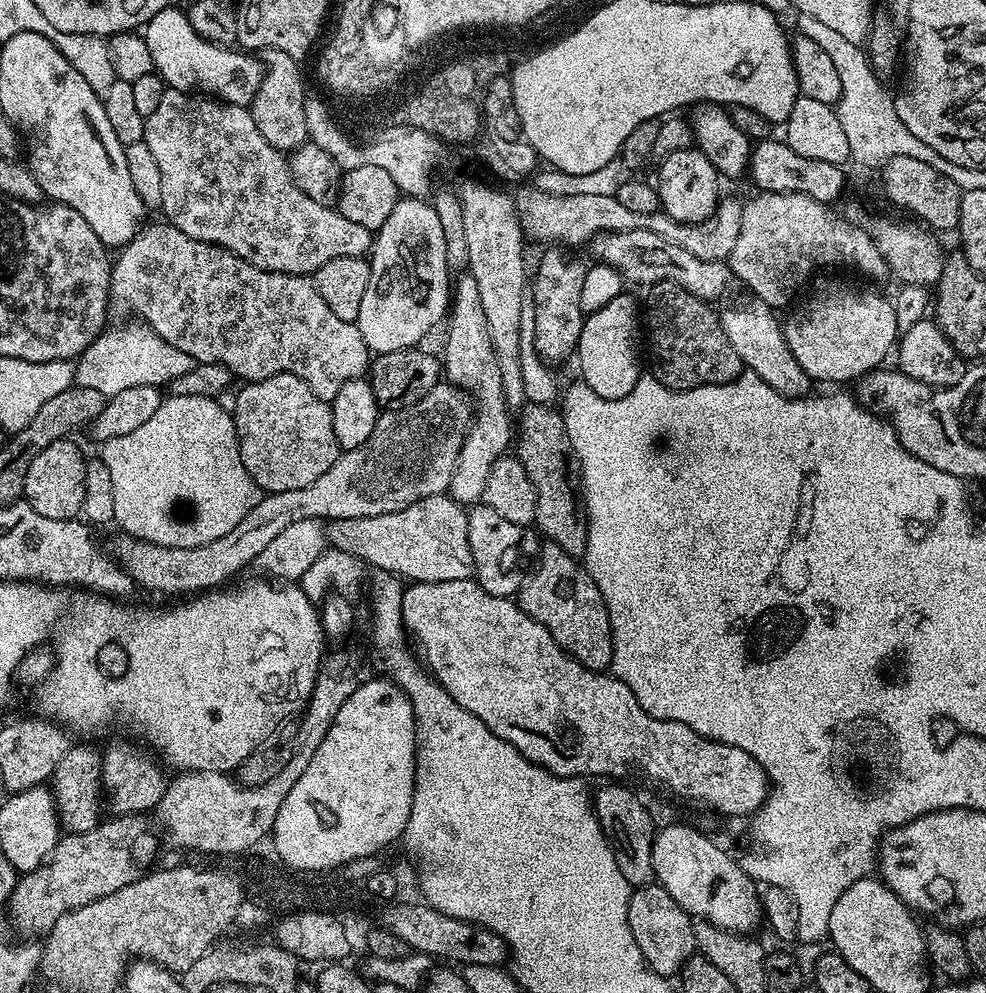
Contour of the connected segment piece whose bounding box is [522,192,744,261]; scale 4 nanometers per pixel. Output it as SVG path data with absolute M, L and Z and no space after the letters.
M547 192L544 196L532 196L532 204L524 204L524 213L522 216L522 224L525 229L536 231L536 236L540 240L544 240L549 236L549 241L559 242L561 245L580 244L583 240L592 242L600 238L605 233L610 232L629 232L635 228L645 228L654 234L662 234L662 238L666 238L682 246L684 250L690 250L690 254L697 255L698 258L706 258L707 260L727 261L734 250L734 242L738 240L738 230L742 226L742 214L744 213L744 204L741 201L721 199L716 206L716 213L704 220L701 224L679 224L674 218L670 218L659 210L654 214L634 214L630 209L622 206L618 202L616 196L607 196L606 194L570 194L569 196L552 196Z

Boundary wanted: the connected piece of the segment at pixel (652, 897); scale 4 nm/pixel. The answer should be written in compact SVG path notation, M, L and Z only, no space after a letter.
M641 884L633 891L628 907L628 921L630 940L638 942L638 950L642 950L644 961L660 976L675 977L680 967L696 952L693 917L682 910L682 906L678 906L670 894L666 894L661 884Z

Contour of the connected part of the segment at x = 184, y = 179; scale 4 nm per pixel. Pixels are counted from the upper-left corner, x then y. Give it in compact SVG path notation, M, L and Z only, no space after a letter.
M165 87L162 94L162 102L158 102L154 114L150 114L144 121L144 138L142 141L150 146L155 160L158 162L158 171L162 173L162 202L160 208L165 212L167 223L173 224L182 234L190 234L190 238L201 240L207 244L214 244L258 266L267 272L285 272L295 276L315 273L317 268L322 267L330 258L342 258L343 256L367 257L371 253L374 243L373 229L366 226L358 226L358 222L350 222L335 207L327 208L327 203L310 198L310 194L302 194L292 177L292 171L288 168L288 160L282 155L280 149L270 146L266 138L262 138L258 126L254 126L254 118L251 111L242 104L226 104L222 100L209 98L203 94L180 92L177 88Z

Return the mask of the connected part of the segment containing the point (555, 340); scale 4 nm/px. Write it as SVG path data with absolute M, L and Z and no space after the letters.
M548 246L544 252L544 257L540 260L540 265L536 268L536 277L530 280L530 298L534 302L534 346L543 360L547 360L549 365L557 366L563 362L567 356L571 357L578 346L578 338L582 334L585 313L580 308L582 306L582 282L586 278L586 270L589 265L580 260L575 260L572 256L567 256L565 249L560 246Z

